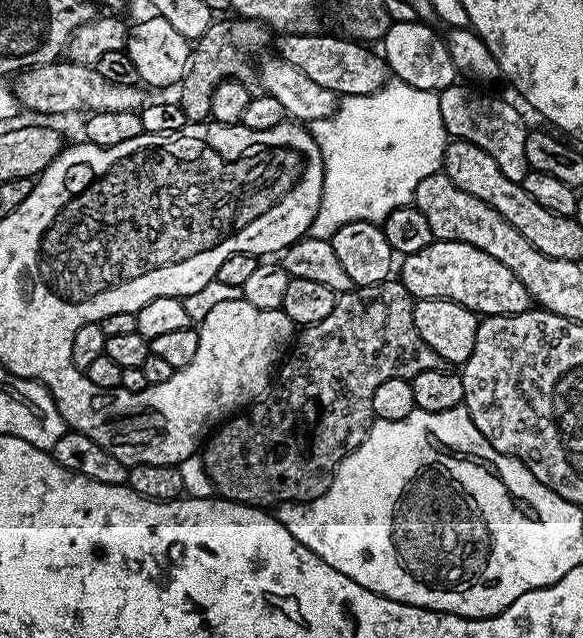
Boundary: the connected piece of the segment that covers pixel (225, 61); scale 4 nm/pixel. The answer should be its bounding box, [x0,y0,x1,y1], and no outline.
[179,17,271,124]

